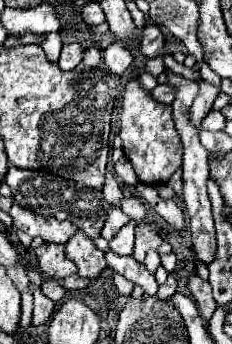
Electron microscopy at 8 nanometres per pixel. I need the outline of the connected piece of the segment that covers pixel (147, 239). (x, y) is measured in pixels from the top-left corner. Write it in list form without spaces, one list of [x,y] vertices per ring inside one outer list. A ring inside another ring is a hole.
[[[140,221],[136,225],[136,245],[134,245],[134,259],[136,261],[144,261],[144,255],[148,249],[158,251],[160,255],[170,253],[170,243],[166,243],[150,225],[146,225],[144,221]]]

